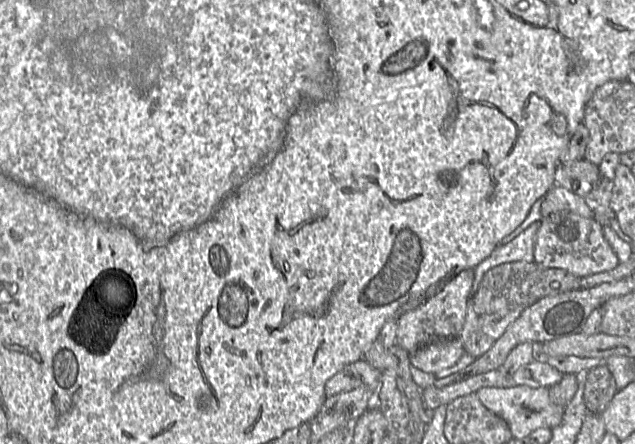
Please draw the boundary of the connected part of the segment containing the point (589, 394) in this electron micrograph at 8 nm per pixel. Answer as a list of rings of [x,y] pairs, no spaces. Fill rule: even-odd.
[[[607,365],[585,374],[584,402],[587,414],[602,415],[617,392],[616,381]]]

